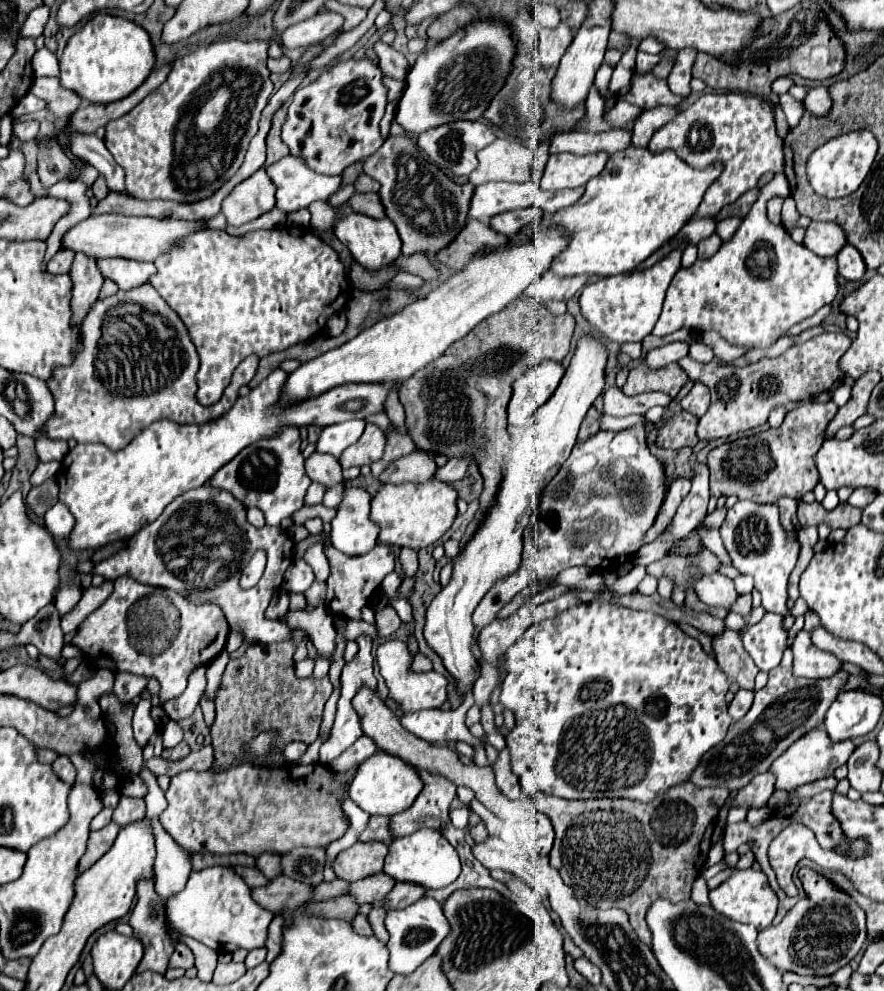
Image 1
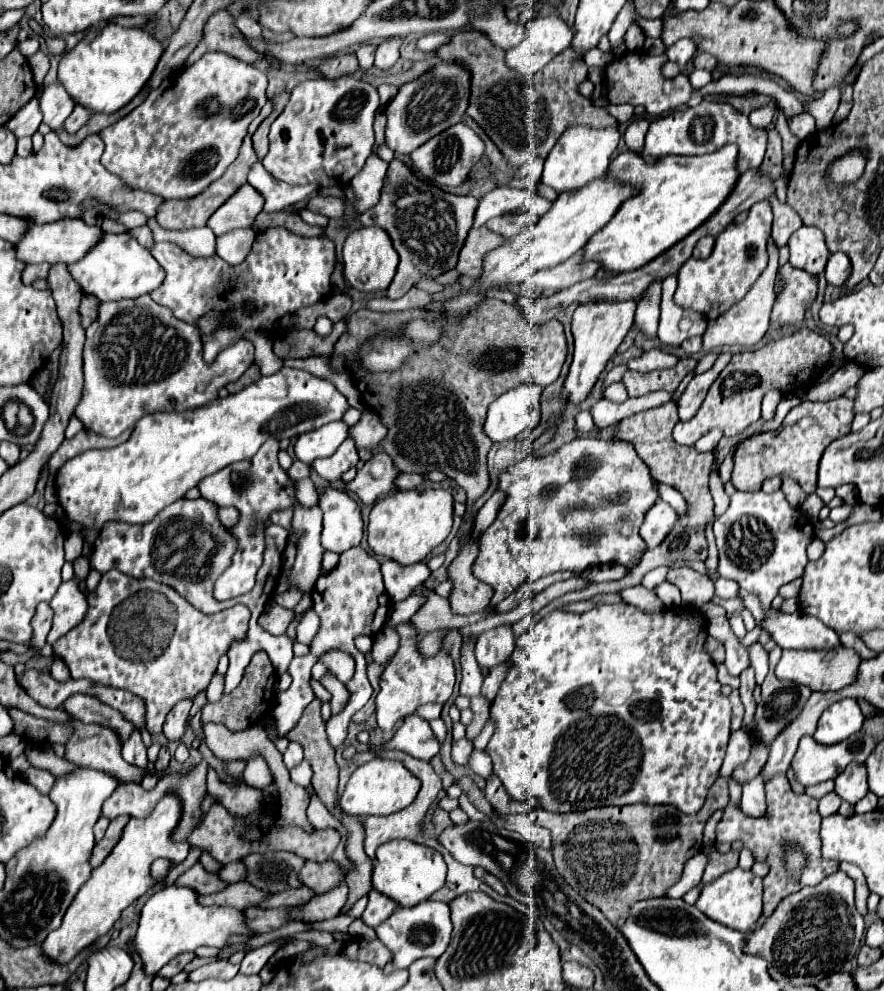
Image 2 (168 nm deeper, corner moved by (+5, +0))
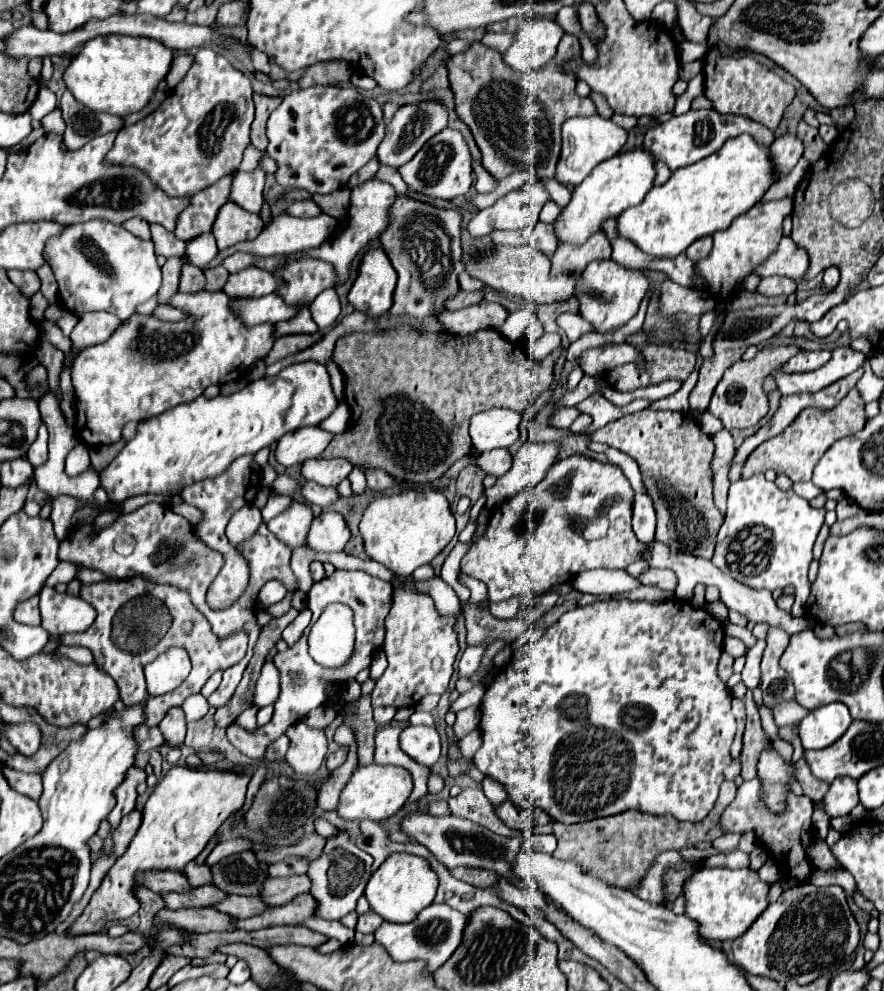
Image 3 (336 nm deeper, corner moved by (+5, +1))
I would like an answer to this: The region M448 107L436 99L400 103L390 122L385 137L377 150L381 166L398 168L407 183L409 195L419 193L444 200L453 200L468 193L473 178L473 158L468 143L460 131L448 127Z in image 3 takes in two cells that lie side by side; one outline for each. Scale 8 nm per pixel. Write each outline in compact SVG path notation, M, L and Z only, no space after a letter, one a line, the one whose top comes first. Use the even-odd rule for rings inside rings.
M436 99L409 102L409 104L400 103L391 121L386 125L385 137L377 150L377 159L381 166L400 168L415 158L415 155L423 150L425 143L448 128L448 114L448 107Z
M451 127L432 137L415 158L398 168L400 176L409 188L408 194L419 193L433 198L453 200L468 193L472 184L475 184L473 158L468 148L462 133Z

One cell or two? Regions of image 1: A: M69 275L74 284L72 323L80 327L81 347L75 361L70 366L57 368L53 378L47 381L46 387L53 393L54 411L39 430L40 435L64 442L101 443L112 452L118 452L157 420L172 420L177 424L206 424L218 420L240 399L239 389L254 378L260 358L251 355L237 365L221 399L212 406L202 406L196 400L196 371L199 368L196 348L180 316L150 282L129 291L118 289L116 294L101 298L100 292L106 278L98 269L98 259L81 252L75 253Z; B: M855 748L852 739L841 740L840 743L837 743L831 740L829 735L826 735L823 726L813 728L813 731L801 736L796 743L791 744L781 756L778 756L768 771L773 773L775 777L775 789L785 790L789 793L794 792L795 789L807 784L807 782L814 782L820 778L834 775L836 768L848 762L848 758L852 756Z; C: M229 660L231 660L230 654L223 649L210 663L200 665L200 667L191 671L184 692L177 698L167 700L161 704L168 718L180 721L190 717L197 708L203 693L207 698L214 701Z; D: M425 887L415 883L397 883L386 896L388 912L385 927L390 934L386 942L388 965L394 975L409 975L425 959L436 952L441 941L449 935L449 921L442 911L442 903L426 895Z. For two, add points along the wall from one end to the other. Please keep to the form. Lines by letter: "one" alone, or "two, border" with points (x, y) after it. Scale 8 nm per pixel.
A: two, border (99, 296), (81, 320), (80, 326)
B: one
C: two, border (207, 665), (204, 672), (206, 678), (204, 692)
D: two, border (426, 895), (405, 907), (388, 909)

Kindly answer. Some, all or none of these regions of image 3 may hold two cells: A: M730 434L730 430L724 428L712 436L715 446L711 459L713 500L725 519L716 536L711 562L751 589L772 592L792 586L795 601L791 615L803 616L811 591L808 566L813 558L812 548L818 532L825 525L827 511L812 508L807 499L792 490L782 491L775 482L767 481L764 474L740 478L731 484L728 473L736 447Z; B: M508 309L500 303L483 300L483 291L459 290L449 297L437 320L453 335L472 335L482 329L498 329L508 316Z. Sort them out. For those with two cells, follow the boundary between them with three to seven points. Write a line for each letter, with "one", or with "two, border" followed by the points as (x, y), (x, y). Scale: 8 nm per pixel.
A: two, border (731, 484), (726, 495), (724, 515)
B: two, border (482, 300), (461, 308), (445, 308)

